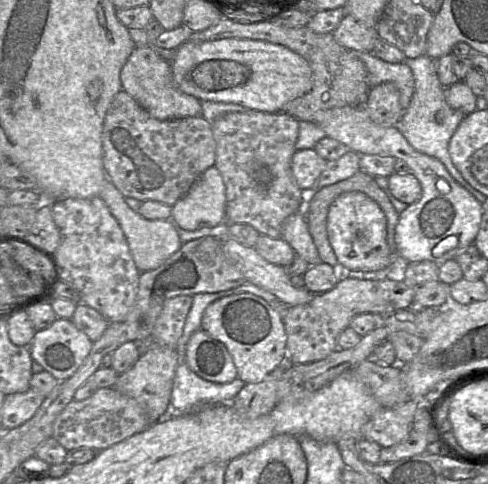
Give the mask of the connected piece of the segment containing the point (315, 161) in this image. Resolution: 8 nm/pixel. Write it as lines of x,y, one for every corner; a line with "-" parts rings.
314,149
295,151
291,159
291,168
297,186
307,194
313,192
326,163
327,160
320,157

